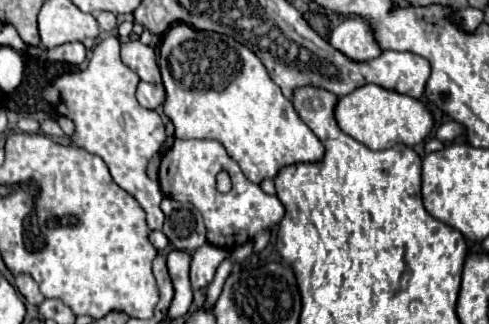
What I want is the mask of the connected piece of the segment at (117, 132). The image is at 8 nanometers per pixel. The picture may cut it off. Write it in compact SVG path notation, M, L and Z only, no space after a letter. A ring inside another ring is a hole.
M109 36L93 48L85 70L61 75L45 90L45 98L61 116L67 116L75 122L73 142L79 148L101 156L109 166L113 180L133 198L137 198L147 214L149 228L161 230L163 212L159 204L163 194L159 184L149 180L145 168L151 156L155 156L165 142L165 126L155 110L147 110L135 100L137 82L137 74L133 74L133 70L129 70L119 58L119 40Z

